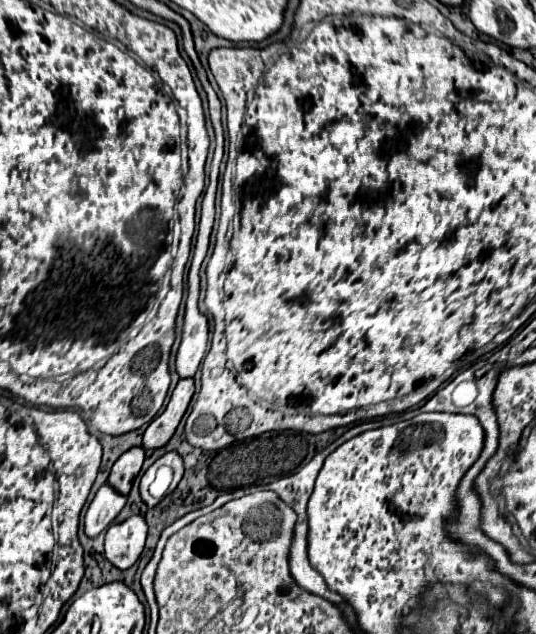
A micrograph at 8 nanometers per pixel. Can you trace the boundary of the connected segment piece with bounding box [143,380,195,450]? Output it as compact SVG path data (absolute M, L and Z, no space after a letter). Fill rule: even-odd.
M179 380L177 388L171 394L171 400L169 400L165 412L161 416L157 416L147 426L147 430L143 434L143 448L151 448L151 450L163 448L171 440L177 424L181 422L187 406L191 402L193 390L195 390L193 380Z

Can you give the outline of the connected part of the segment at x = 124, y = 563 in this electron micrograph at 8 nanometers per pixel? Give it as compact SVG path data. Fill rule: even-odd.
M141 514L109 526L105 534L105 558L119 570L131 568L143 552L147 524Z

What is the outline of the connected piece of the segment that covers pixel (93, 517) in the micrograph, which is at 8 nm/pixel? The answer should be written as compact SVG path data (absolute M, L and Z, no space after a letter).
M103 484L85 514L85 534L89 538L95 538L97 534L101 534L115 520L115 516L123 510L125 502L127 502L125 496L121 496L119 492Z

